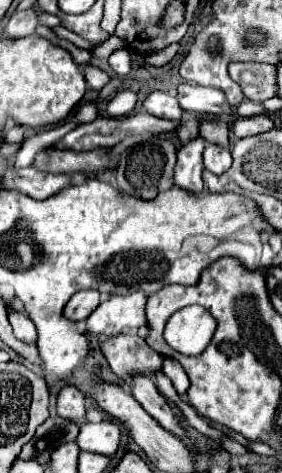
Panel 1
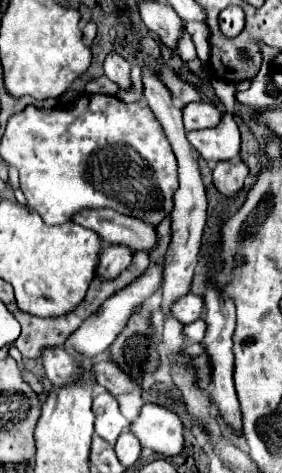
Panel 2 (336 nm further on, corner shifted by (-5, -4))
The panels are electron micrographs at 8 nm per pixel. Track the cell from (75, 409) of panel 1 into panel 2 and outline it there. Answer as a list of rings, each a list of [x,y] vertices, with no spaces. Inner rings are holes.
[[[108,392],[94,398],[92,412],[96,416],[96,422],[94,422],[96,434],[110,444],[114,444],[116,438],[120,436],[120,432],[130,426],[130,422],[122,416],[116,398]]]

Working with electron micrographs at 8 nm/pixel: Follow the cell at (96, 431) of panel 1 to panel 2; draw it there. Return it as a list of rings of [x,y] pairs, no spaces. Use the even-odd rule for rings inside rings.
[[[146,404],[138,420],[130,424],[130,430],[144,448],[152,448],[164,456],[176,456],[184,450],[184,424],[178,414],[164,406]]]

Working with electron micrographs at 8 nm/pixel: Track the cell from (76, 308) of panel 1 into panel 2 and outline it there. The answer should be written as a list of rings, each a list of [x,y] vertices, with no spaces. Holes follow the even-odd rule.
[[[122,244],[108,246],[100,250],[100,264],[98,264],[98,274],[104,276],[106,280],[116,278],[124,268],[130,266],[134,256],[132,248],[124,248]]]

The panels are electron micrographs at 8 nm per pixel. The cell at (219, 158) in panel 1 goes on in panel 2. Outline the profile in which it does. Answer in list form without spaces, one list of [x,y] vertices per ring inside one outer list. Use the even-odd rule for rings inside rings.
[[[218,162],[214,168],[214,186],[226,198],[236,198],[236,194],[244,188],[244,180],[248,176],[248,166],[240,162]]]

